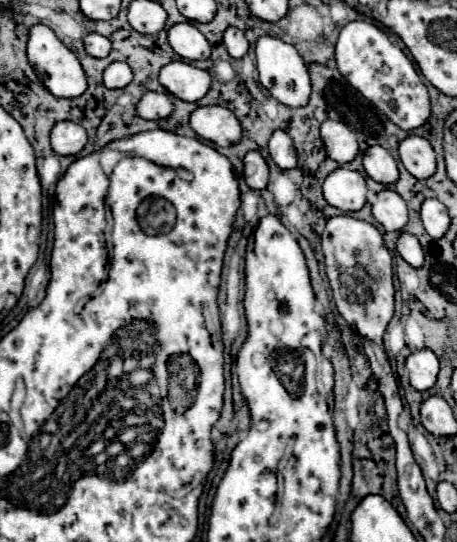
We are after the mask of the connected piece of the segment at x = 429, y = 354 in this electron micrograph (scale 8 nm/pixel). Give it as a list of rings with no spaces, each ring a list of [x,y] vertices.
[[[426,348],[410,354],[406,358],[406,368],[410,372],[410,384],[420,392],[430,390],[436,384],[436,376],[440,370],[436,354]]]

